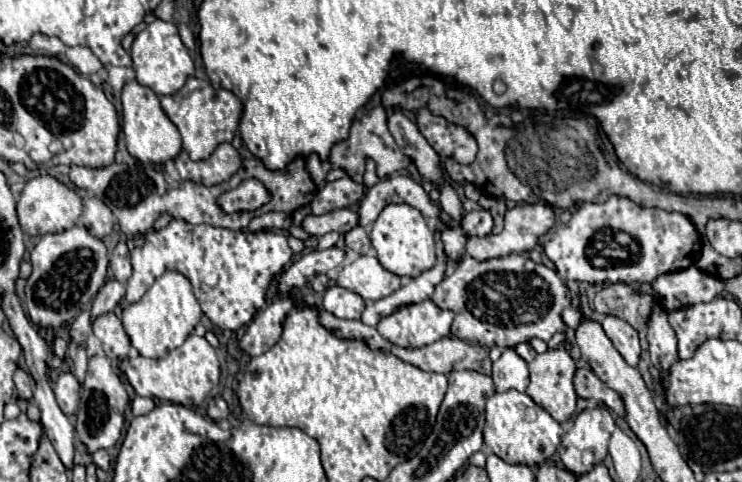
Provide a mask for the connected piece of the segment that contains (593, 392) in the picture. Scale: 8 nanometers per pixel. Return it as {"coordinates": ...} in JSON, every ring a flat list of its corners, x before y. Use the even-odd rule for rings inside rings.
{"coordinates":[[581,367,575,371,575,377,573,377,573,385,575,385,575,393,583,399,595,399,595,401,601,401,605,403,611,411,615,411,617,415,625,415,625,409,623,409,623,401,619,397,619,393,615,393,613,389,609,389,591,369,587,367]]}

